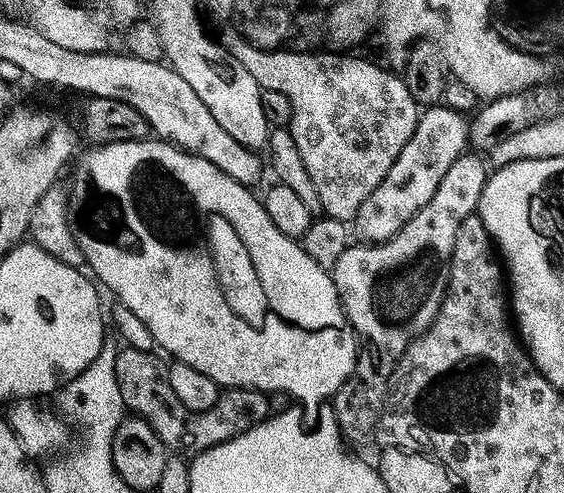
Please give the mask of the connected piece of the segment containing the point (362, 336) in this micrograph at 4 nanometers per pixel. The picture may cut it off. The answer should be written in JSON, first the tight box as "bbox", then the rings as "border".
{"bbox":[329,152,487,442],"border":[[[465,152],[455,160],[441,184],[437,184],[433,200],[397,236],[374,244],[348,245],[337,264],[329,268],[347,325],[354,328],[359,341],[355,370],[333,399],[335,419],[344,439],[359,442],[376,429],[397,360],[401,360],[412,340],[424,334],[437,316],[447,290],[447,268],[451,264],[457,228],[461,228],[461,220],[478,211],[481,192],[487,183],[487,166],[480,158],[476,153]]]}

